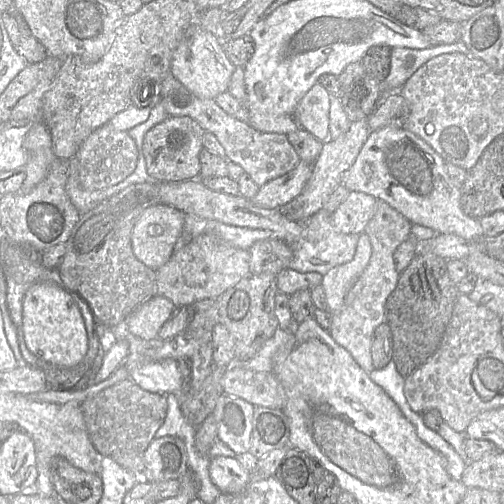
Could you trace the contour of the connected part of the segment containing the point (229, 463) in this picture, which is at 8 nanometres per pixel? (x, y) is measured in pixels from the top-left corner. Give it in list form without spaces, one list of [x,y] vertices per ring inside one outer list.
[[[218,456],[211,460],[209,474],[213,484],[221,493],[241,493],[251,482],[252,474],[236,459]]]

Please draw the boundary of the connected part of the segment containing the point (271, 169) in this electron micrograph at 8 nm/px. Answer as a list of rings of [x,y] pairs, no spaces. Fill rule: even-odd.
[[[171,73],[160,84],[159,104],[164,107],[169,116],[189,117],[203,130],[212,133],[224,148],[227,160],[242,167],[259,187],[292,171],[301,161],[287,135],[264,133],[253,129],[248,123],[225,113],[214,100],[195,96]]]

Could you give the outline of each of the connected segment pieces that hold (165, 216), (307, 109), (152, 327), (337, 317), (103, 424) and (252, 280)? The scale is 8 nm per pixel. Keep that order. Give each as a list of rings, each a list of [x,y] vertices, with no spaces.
[[[158,204],[147,208],[132,230],[134,256],[155,271],[166,264],[175,251],[184,219],[185,213],[168,205]]]
[[[317,82],[298,103],[294,117],[300,127],[316,139],[329,139],[330,94]]]
[[[156,295],[137,307],[125,320],[133,335],[149,342],[158,338],[160,329],[175,309],[169,299]]]
[[[378,201],[377,209],[365,231],[371,242],[370,261],[347,293],[341,309],[332,315],[330,336],[347,350],[357,364],[368,374],[374,371],[372,362],[372,337],[382,323],[385,323],[385,305],[397,286],[400,273],[395,268],[394,252],[401,243],[411,236],[412,223],[398,211],[383,201]]]
[[[125,379],[82,402],[86,430],[99,456],[144,453],[166,418],[166,395],[145,391],[131,379]]]
[[[253,275],[242,279],[218,299],[219,322],[230,332],[235,346],[236,361],[251,359],[279,328],[275,313],[278,293],[277,275]]]

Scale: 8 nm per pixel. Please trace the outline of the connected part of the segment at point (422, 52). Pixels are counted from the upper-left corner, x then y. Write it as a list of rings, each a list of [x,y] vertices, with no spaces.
[[[461,40],[453,44],[434,45],[426,49],[391,48],[390,72],[383,82],[383,89],[400,91],[408,79],[429,60],[442,54],[455,52],[469,55],[468,48]]]

